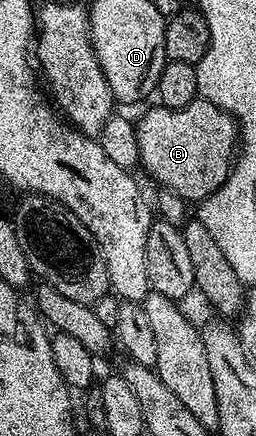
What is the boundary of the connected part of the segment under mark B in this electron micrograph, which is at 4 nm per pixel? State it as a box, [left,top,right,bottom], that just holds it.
[135,99,239,203]

